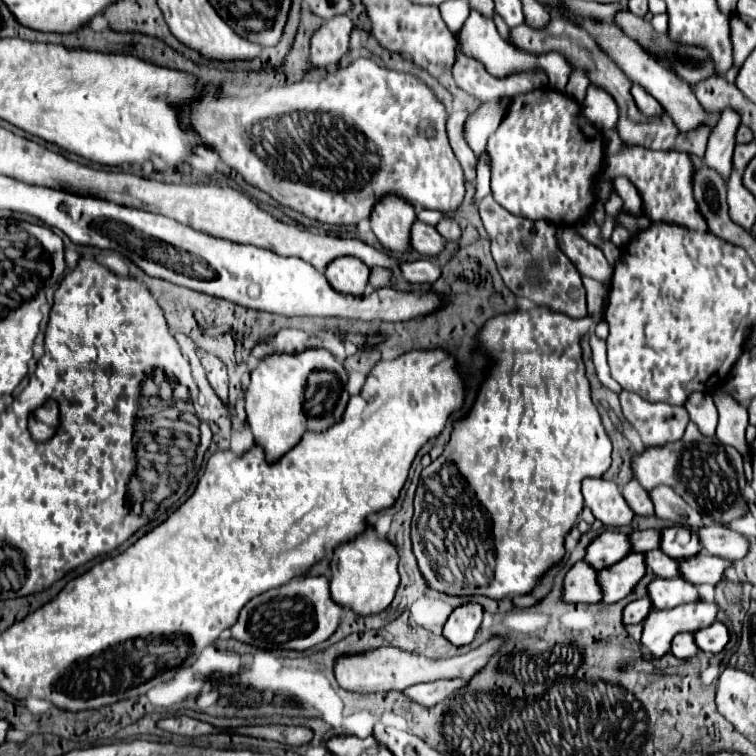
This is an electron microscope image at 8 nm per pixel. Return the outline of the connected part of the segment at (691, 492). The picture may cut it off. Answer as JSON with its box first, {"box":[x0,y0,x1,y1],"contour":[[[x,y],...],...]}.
{"box":[632,423,748,523],"contour":[[[694,423],[688,425],[680,441],[668,443],[664,447],[652,447],[642,455],[636,455],[632,469],[646,491],[652,491],[658,485],[670,485],[694,511],[712,517],[716,523],[730,523],[748,513],[744,499],[746,479],[742,455],[730,445],[720,445],[716,437],[702,435],[696,431]]]}

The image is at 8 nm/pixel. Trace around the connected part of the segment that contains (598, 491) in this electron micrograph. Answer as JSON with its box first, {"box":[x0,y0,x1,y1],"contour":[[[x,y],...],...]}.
{"box":[582,479,634,527],"contour":[[[586,479],[582,483],[582,495],[586,507],[594,513],[598,521],[602,521],[602,525],[606,527],[630,525],[634,511],[630,511],[616,483],[604,479]]]}

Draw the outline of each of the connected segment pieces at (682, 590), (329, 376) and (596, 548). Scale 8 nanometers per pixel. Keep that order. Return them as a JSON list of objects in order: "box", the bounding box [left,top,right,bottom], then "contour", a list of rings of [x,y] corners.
[{"box":[648,575,700,609],"contour":[[[680,575],[674,579],[654,579],[648,587],[654,609],[672,609],[684,603],[700,601],[696,585],[688,583]]]},{"box":[246,349,348,461],"contour":[[[328,349],[302,353],[274,353],[262,359],[246,387],[246,415],[254,439],[264,447],[266,459],[276,461],[296,447],[304,431],[326,431],[340,421],[348,403],[348,373]]]},{"box":[584,531,632,569],"contour":[[[604,531],[602,535],[598,535],[594,539],[594,543],[590,543],[584,559],[594,569],[600,569],[600,567],[610,567],[610,565],[618,563],[630,551],[632,551],[632,543],[630,543],[630,537],[626,533]]]}]

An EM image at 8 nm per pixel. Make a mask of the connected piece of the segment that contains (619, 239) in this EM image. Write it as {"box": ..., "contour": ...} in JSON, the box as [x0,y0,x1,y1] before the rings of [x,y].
{"box":[610,225,632,247],"contour":[[[614,225],[614,231],[612,231],[612,237],[610,239],[612,239],[614,245],[626,247],[630,243],[630,239],[632,239],[632,233],[626,227],[622,227],[622,225]]]}

